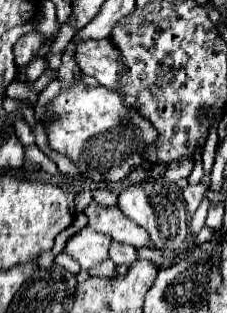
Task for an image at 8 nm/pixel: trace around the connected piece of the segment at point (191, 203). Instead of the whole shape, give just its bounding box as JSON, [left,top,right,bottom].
[183,183,209,217]

